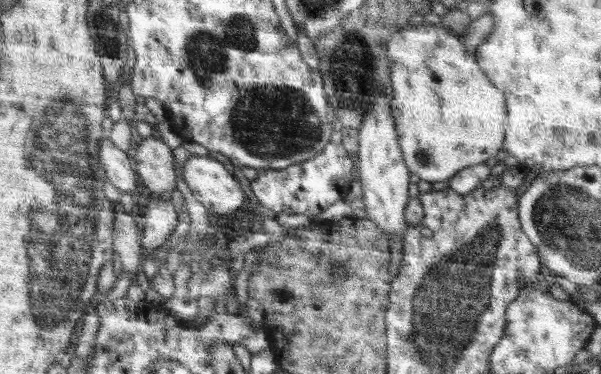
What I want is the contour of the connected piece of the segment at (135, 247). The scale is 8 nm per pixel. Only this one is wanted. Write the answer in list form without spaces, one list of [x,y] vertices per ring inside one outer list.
[[[121,210],[115,213],[115,231],[113,231],[113,247],[119,255],[118,270],[126,271],[130,277],[137,277],[137,267],[143,259],[141,251],[141,223],[140,218]]]

